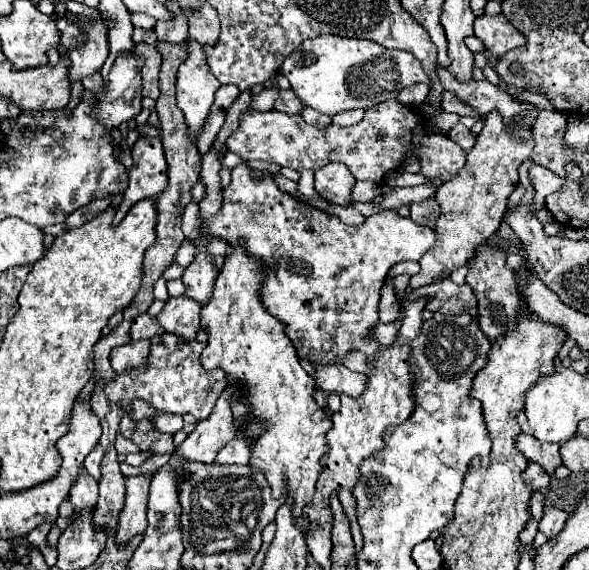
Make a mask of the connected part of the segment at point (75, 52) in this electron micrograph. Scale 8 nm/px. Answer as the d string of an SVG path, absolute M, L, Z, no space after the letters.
M69 15L69 21L73 21L85 35L85 43L79 47L73 47L67 51L71 59L71 83L77 79L83 79L97 69L103 67L107 55L109 55L109 43L107 43L107 23L105 19L79 19L75 15Z

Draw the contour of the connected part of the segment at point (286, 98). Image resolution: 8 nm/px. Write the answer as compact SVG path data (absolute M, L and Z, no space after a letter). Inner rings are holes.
M293 89L279 91L279 97L275 101L275 111L295 115L295 113L301 113L301 109L303 109L303 103L297 103L297 95L293 95Z

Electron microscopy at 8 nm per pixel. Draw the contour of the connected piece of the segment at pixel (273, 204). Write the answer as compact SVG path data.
M247 165L233 169L233 179L223 191L223 205L217 215L203 223L211 237L217 237L231 247L243 247L247 255L267 263L261 281L261 301L265 309L285 325L285 333L293 341L297 355L311 363L341 363L343 355L357 349L371 359L379 345L367 339L369 329L377 325L377 305L387 271L399 261L419 261L435 243L435 233L429 227L417 225L413 219L403 219L395 211L381 211L369 217L361 227L345 225L339 217L319 211L295 197L283 193L271 177L255 181Z

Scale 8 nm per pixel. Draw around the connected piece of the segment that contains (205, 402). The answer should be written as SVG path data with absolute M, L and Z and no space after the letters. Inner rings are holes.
M169 333L153 337L151 353L147 357L147 369L145 371L129 369L119 373L115 379L105 383L105 395L111 403L121 405L127 413L131 413L133 399L143 399L157 411L173 413L173 415L191 413L197 421L205 421L211 415L215 401L223 393L227 385L227 377L221 375L219 371L207 373L199 361L201 351L203 351L203 343L197 341L185 343Z

